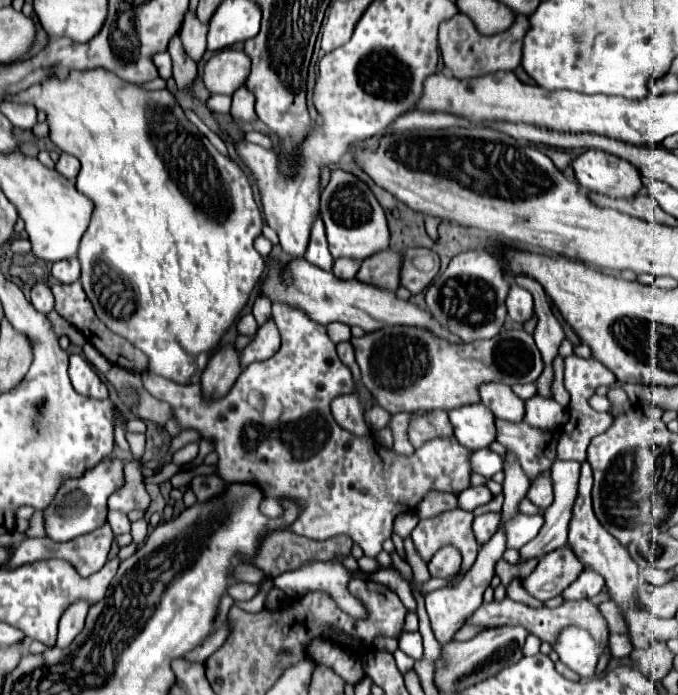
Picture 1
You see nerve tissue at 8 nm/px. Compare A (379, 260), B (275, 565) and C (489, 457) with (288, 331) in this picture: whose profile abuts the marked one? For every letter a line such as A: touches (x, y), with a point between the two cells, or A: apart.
A: apart
B: touches (322, 540)
C: touches (470, 461)

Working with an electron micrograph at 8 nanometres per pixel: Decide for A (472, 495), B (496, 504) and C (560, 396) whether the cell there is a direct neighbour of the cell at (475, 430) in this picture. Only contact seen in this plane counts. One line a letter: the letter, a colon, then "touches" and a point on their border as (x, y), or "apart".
A: apart
B: apart
C: apart

